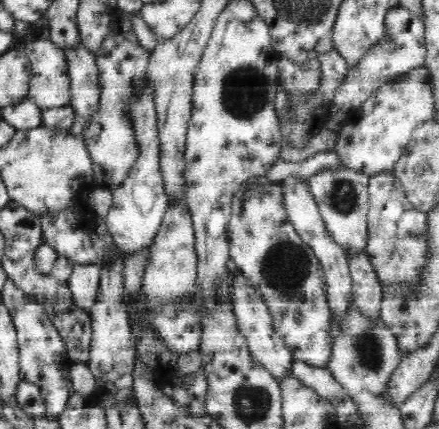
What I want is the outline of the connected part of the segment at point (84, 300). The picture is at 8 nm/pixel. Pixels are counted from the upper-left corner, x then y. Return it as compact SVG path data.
M77 264L66 282L73 300L86 312L95 302L100 278L101 268L97 264Z

